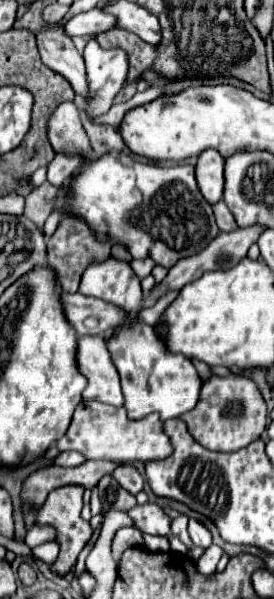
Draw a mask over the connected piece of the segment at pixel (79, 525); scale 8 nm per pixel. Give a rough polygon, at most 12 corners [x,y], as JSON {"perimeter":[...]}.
{"perimeter":[[80,485],[54,489],[38,513],[54,525],[60,555],[52,569],[66,573],[92,535],[80,517]]}

